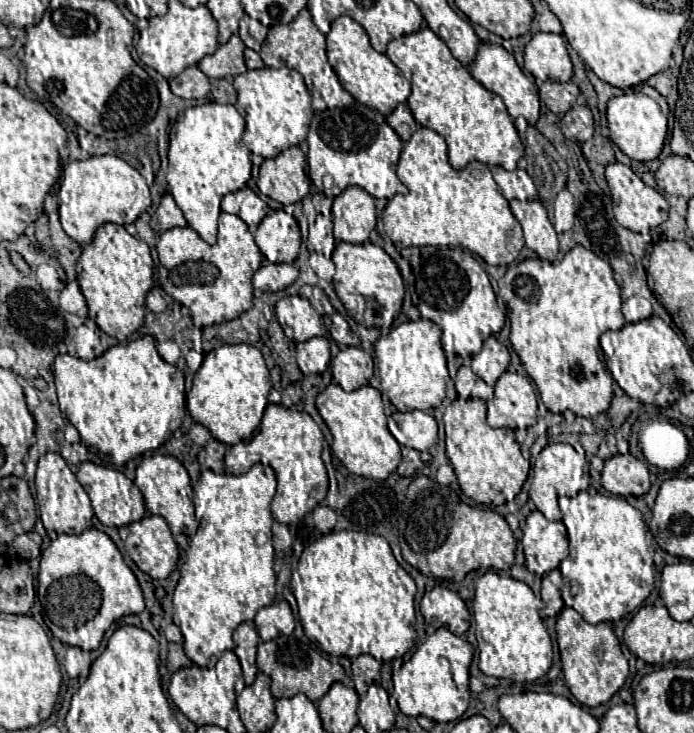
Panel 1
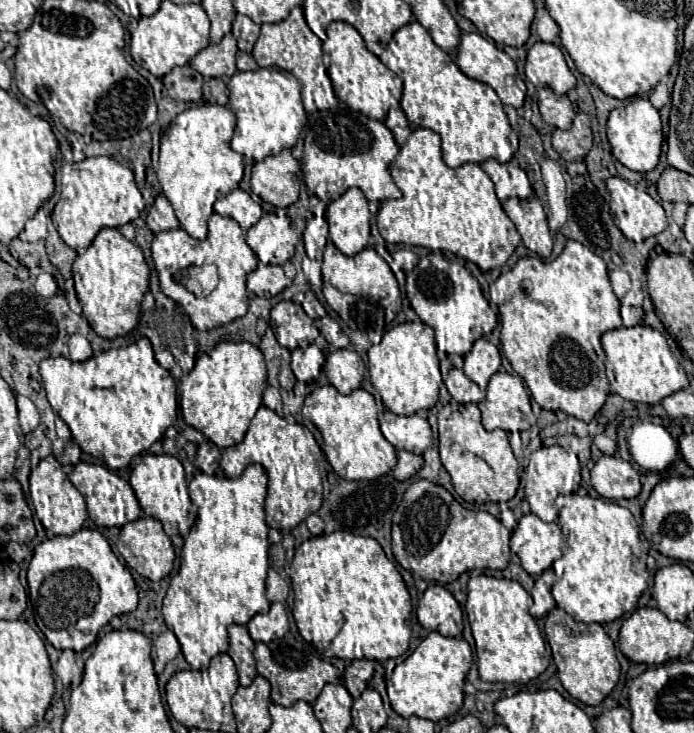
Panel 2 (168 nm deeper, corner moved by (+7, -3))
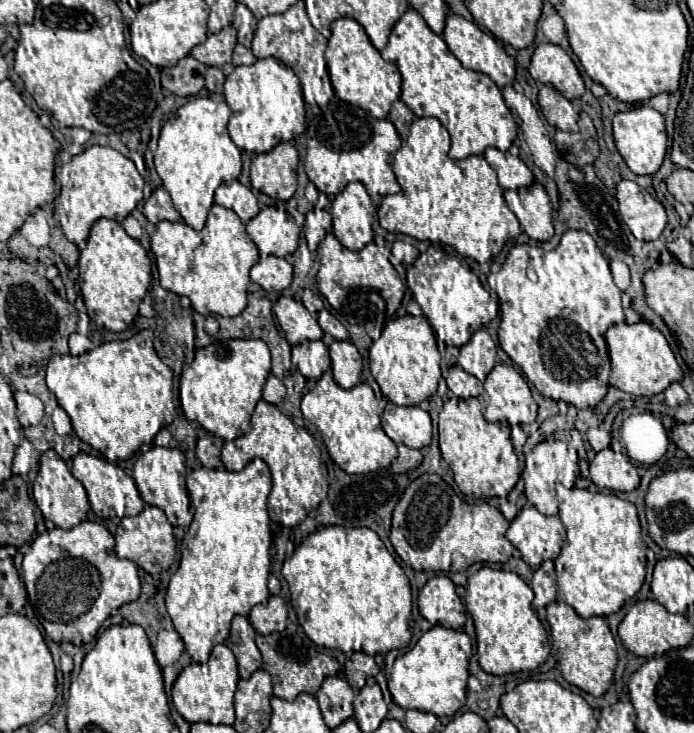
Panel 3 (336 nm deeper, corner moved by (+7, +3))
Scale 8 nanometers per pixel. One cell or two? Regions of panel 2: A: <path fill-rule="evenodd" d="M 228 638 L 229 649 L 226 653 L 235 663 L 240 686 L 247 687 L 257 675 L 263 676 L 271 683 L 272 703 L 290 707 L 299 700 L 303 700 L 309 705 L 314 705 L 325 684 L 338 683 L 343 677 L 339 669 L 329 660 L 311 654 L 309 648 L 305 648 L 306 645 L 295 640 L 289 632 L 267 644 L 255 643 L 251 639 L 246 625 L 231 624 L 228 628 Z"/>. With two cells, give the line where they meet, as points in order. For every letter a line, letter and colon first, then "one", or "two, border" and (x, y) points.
A: two, border (256, 643), (253, 657), (258, 674)

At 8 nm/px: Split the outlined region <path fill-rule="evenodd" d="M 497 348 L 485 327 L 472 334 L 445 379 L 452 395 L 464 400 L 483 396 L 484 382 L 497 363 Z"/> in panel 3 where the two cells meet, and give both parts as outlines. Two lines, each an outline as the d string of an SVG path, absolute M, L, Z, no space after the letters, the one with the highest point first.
M485 327L480 328L472 334L467 344L460 347L456 362L465 372L484 383L497 363L497 348L498 345L492 340Z
M456 361L451 363L449 374L445 379L448 389L457 398L481 398L484 394L484 383L479 382L472 374L468 374Z

